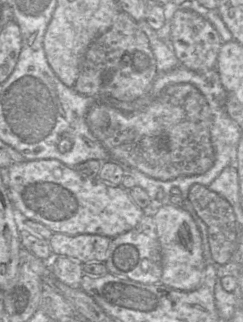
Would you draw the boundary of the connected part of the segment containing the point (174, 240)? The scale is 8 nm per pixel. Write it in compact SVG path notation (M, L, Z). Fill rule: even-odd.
M173 204L162 206L152 213L161 245L163 266L161 283L181 291L197 289L207 266L203 254L202 235L197 223L187 210Z

